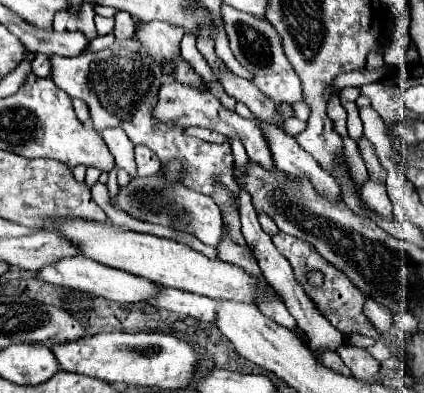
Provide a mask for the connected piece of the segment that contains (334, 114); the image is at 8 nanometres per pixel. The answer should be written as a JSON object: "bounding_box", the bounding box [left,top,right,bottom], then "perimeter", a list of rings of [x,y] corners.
{"bounding_box":[328,94,347,136],"perimeter":[[[337,94],[332,96],[328,102],[328,105],[329,118],[335,122],[335,128],[337,128],[337,132],[339,132],[341,136],[345,136],[345,132],[347,132],[347,126],[345,126],[347,112],[345,112],[345,108],[341,106],[339,96],[337,96]]]}

